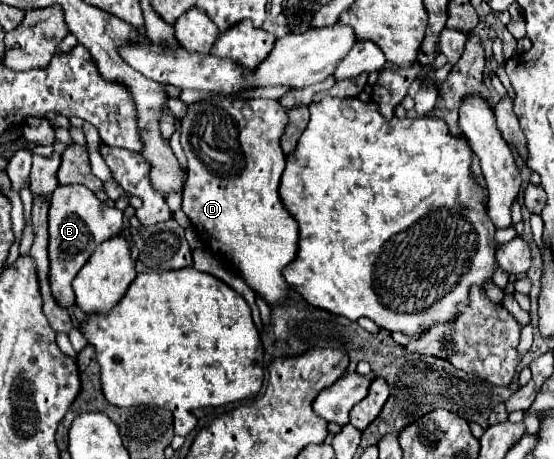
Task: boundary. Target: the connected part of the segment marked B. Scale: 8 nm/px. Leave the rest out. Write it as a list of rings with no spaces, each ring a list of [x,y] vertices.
[[[83,185],[57,187],[51,195],[49,205],[49,285],[51,295],[61,307],[71,307],[75,303],[75,293],[71,289],[73,277],[87,263],[87,257],[95,251],[99,241],[113,237],[123,227],[123,213],[117,207],[107,207],[101,203],[93,191]]]

